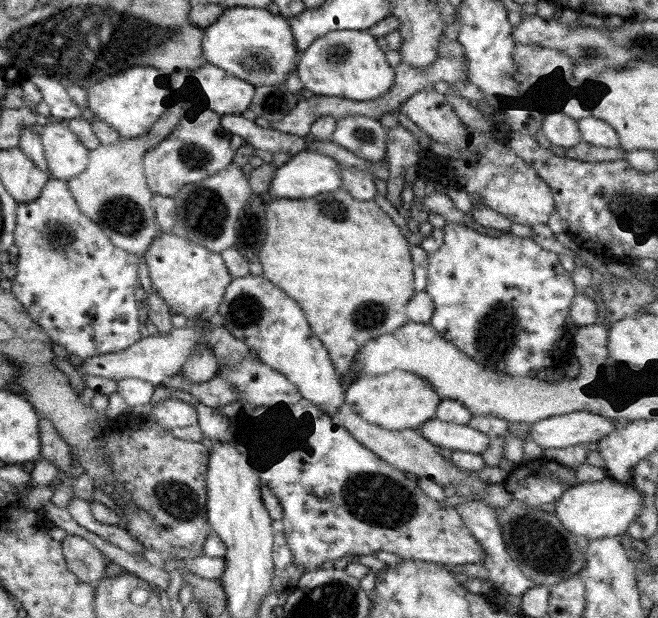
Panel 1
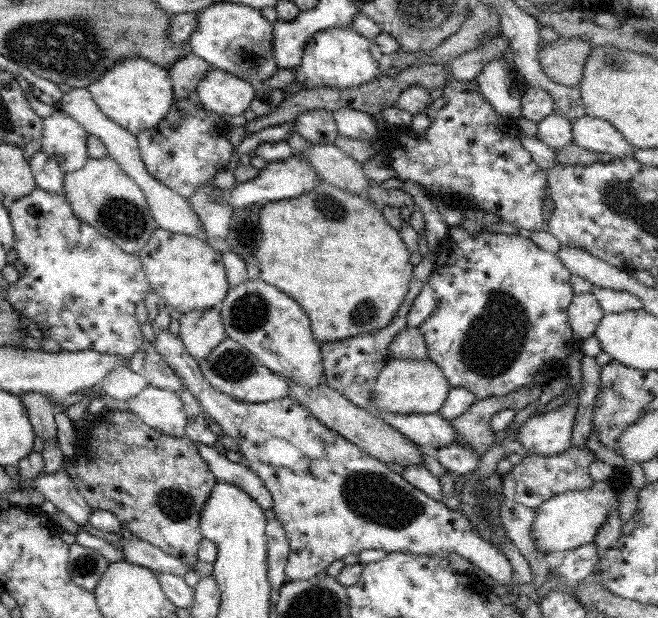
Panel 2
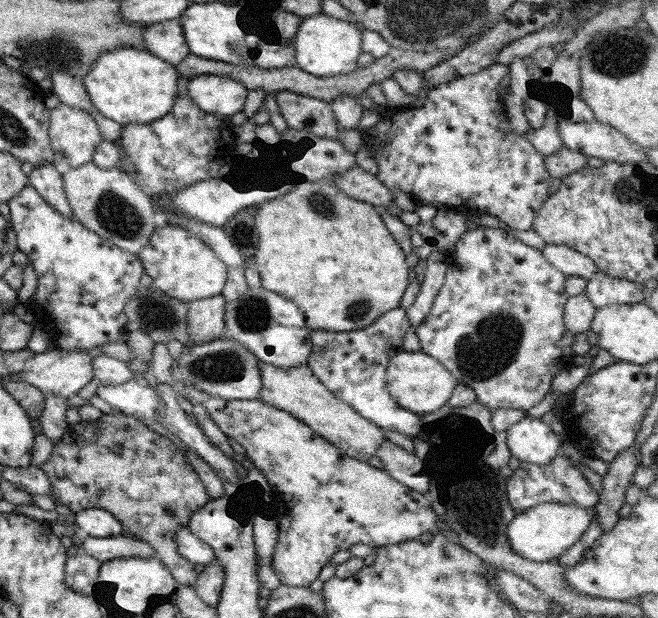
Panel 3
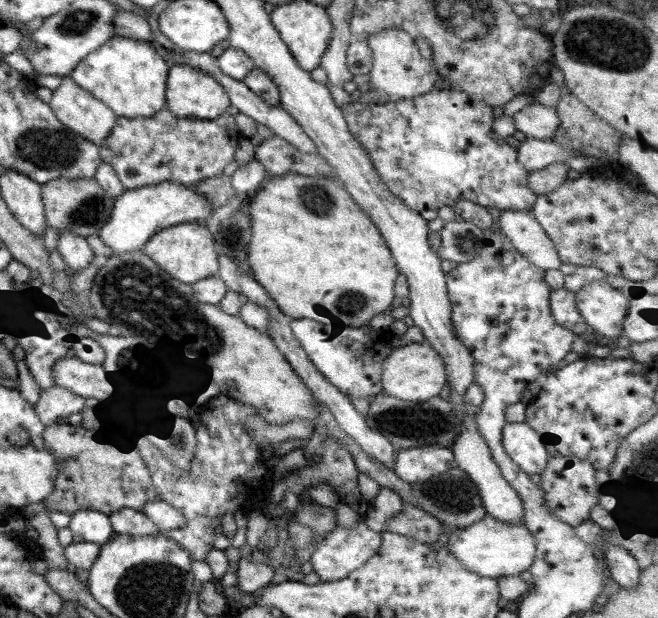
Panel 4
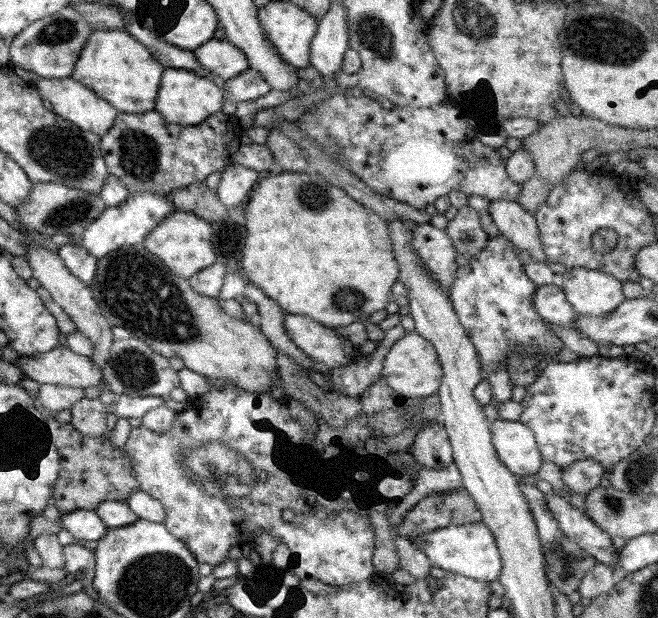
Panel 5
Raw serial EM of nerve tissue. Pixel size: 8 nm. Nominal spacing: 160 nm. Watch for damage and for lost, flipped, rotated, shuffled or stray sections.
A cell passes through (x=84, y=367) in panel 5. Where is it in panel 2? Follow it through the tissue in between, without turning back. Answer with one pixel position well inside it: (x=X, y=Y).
(x=159, y=409)

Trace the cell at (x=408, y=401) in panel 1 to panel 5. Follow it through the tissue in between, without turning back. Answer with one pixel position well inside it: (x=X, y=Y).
(x=411, y=367)

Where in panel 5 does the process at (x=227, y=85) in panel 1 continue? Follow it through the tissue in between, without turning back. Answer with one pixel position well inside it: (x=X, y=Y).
(x=184, y=99)

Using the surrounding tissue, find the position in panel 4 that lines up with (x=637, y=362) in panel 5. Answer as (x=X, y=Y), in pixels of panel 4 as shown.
(x=637, y=362)

